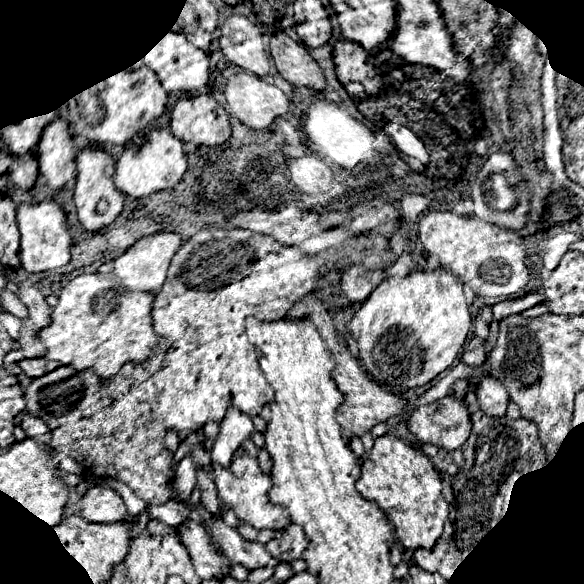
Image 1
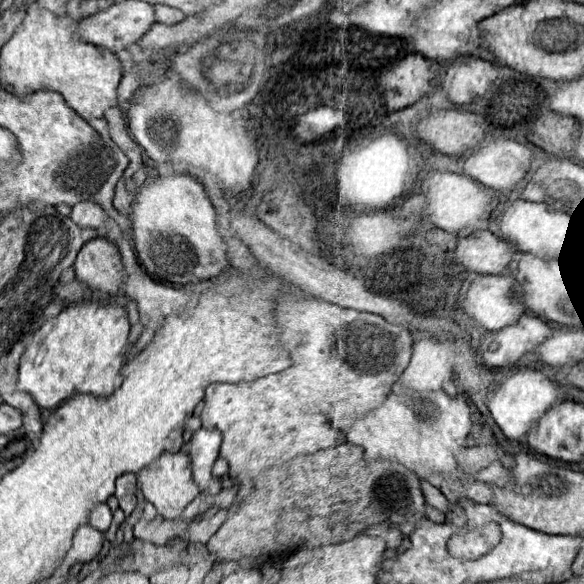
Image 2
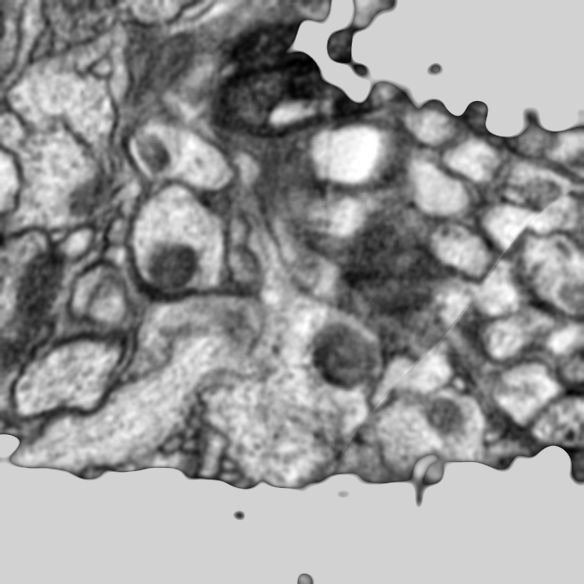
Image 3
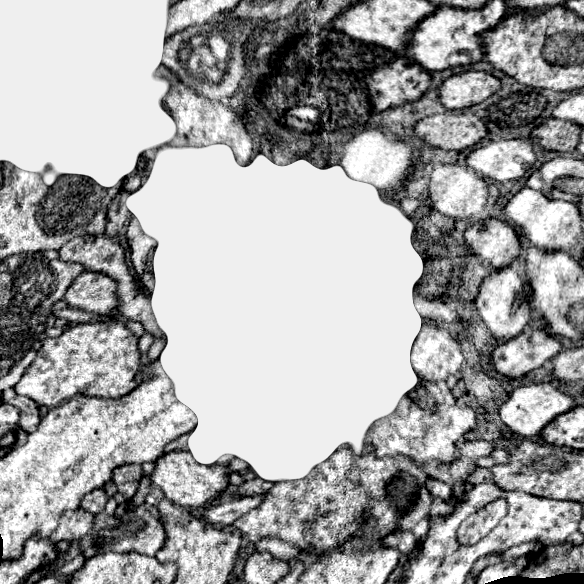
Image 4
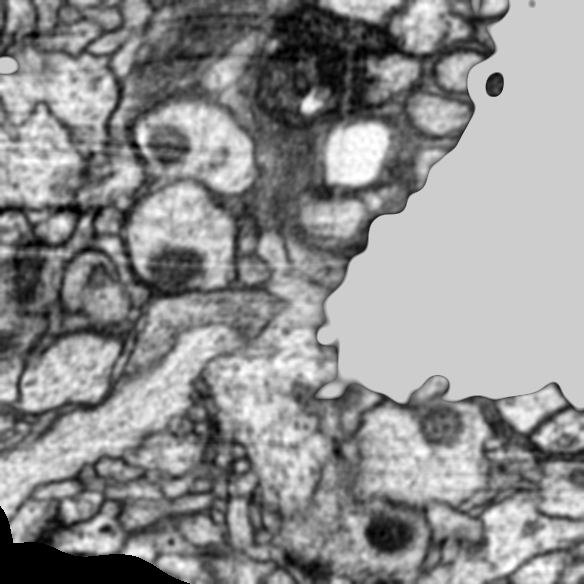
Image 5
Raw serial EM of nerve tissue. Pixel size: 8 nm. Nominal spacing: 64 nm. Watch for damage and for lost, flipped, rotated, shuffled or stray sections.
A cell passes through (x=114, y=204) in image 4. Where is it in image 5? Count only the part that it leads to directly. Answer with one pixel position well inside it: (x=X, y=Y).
(x=109, y=221)

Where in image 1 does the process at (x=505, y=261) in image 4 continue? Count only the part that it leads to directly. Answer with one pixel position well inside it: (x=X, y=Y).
(x=203, y=120)

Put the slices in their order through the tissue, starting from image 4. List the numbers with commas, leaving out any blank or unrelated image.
4, 2, 1, 3, 5

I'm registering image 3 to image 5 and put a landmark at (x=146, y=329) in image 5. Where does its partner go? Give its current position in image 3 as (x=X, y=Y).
(x=146, y=337)

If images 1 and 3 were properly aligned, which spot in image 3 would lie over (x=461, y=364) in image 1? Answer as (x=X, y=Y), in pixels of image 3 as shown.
(x=121, y=236)

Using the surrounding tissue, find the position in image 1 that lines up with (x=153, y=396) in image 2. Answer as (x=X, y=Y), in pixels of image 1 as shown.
(x=313, y=453)

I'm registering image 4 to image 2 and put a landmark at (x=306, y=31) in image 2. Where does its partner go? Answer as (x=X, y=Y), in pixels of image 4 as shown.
(x=276, y=33)

